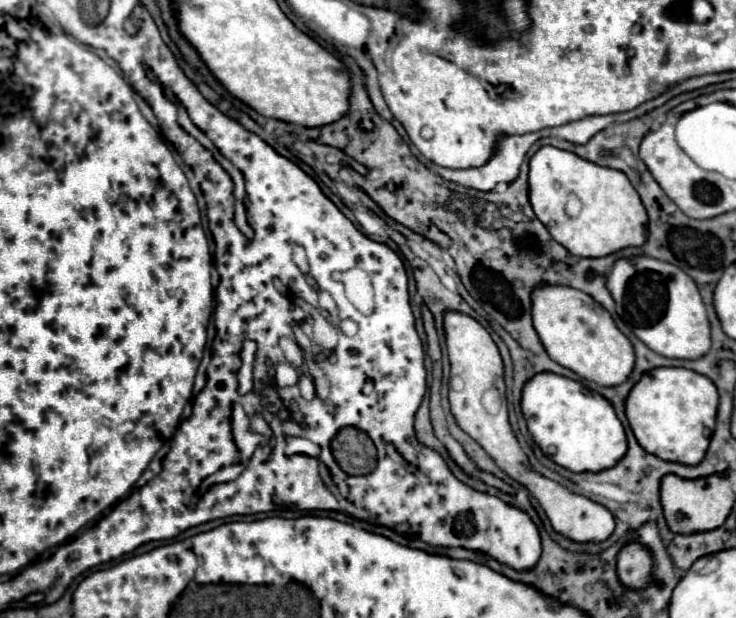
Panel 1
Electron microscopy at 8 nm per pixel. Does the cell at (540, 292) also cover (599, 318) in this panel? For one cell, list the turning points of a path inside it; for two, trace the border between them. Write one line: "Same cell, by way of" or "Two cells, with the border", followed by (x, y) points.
Same cell, by way of (568, 308)

